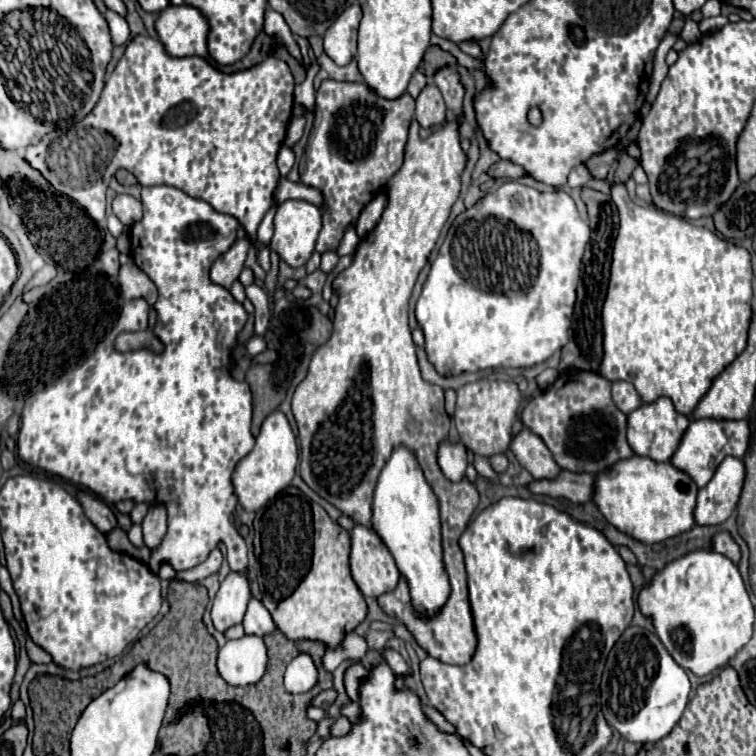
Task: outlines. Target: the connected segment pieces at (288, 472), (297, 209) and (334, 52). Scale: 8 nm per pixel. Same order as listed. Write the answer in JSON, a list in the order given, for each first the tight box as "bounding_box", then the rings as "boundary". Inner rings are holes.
[{"bounding_box":[234,410,298,512],"boundary":[[[276,410],[264,420],[254,450],[238,462],[238,468],[234,472],[234,492],[242,508],[248,512],[262,508],[262,504],[266,504],[270,498],[274,498],[280,490],[284,490],[292,482],[296,466],[298,466],[298,444],[294,430],[288,418],[280,410]]]},{"bounding_box":[270,200,322,266],"boundary":[[[286,200],[276,210],[270,246],[288,266],[304,266],[314,252],[320,228],[322,212],[318,206],[304,200]]]},{"bounding_box":[324,4,362,66],"boundary":[[[352,4],[324,34],[324,52],[338,64],[346,66],[356,56],[356,32],[362,18],[360,4]]]}]

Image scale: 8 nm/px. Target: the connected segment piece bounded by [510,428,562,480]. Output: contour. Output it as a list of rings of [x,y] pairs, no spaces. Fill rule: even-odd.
[[[524,428],[512,440],[510,450],[516,454],[518,462],[534,476],[534,480],[556,480],[562,472],[542,438],[534,436],[528,428]]]

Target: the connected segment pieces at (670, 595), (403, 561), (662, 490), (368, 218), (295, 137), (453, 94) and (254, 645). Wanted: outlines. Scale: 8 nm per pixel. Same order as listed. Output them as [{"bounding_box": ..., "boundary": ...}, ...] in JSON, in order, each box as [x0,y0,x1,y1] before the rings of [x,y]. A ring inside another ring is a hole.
[{"bounding_box":[638,550,754,676],"boundary":[[[694,550],[668,562],[652,576],[650,582],[642,586],[638,592],[638,606],[640,612],[652,620],[658,638],[676,660],[676,664],[694,672],[696,676],[706,676],[722,668],[752,638],[754,606],[746,592],[740,570],[728,556],[712,550]]]},{"bounding_box":[372,448,450,614],"boundary":[[[396,448],[380,472],[372,504],[372,524],[392,552],[400,574],[410,584],[414,608],[422,614],[438,612],[450,596],[450,584],[442,564],[438,500],[408,448]]]},{"bounding_box":[594,456,698,544],"boundary":[[[632,456],[630,460],[620,460],[604,474],[598,474],[594,502],[604,518],[620,532],[636,538],[638,542],[656,544],[696,526],[696,496],[698,486],[686,472],[674,468],[670,462],[654,462],[644,456]]]},{"bounding_box":[356,194,388,238],"boundary":[[[378,194],[378,196],[362,210],[362,214],[360,214],[358,222],[356,222],[356,234],[358,234],[360,238],[364,238],[364,236],[374,228],[374,224],[380,220],[386,202],[388,202],[388,198],[386,198],[384,194]]]},{"bounding_box":[284,114,306,146],"boundary":[[[302,114],[300,118],[292,118],[292,122],[290,122],[290,126],[288,126],[288,134],[286,134],[286,142],[284,142],[284,144],[294,146],[294,144],[300,140],[302,132],[304,132],[304,124],[306,124],[304,114]]]},{"bounding_box":[434,66,464,118],"boundary":[[[446,66],[446,70],[436,74],[434,80],[436,80],[436,84],[438,84],[438,88],[442,92],[446,106],[452,112],[452,116],[460,118],[464,86],[460,84],[460,76],[458,76],[458,72],[454,68]],[[446,70],[448,70],[448,74],[446,74]]]},{"bounding_box":[218,636,266,686],"boundary":[[[260,636],[228,640],[218,650],[218,674],[230,686],[256,684],[266,670],[266,648]]]}]

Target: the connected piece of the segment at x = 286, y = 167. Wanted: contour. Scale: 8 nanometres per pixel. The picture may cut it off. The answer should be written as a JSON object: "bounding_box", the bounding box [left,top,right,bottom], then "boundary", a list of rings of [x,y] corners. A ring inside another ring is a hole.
{"bounding_box":[278,146,294,174],"boundary":[[[282,146],[280,154],[278,154],[278,170],[280,170],[280,174],[288,174],[292,166],[294,166],[294,150],[290,146]]]}

